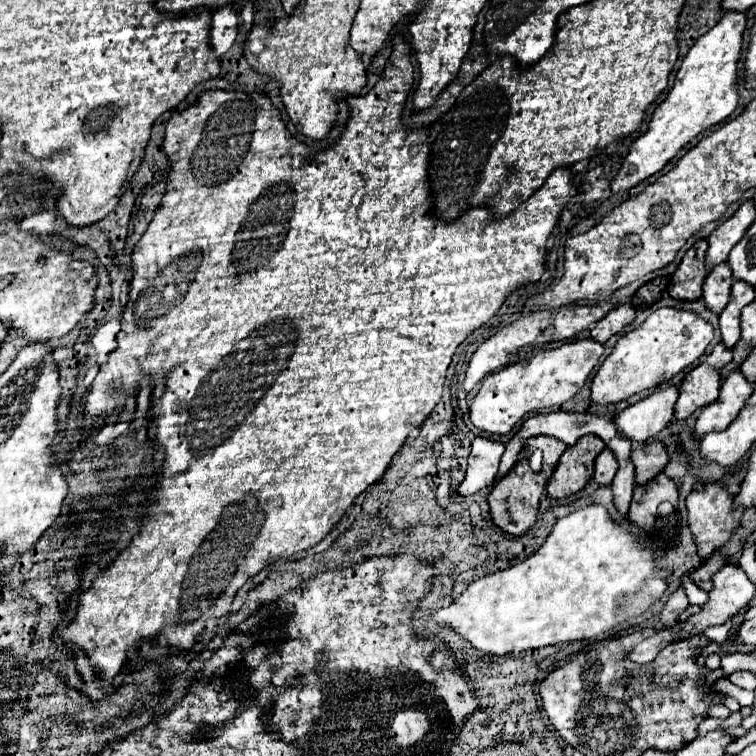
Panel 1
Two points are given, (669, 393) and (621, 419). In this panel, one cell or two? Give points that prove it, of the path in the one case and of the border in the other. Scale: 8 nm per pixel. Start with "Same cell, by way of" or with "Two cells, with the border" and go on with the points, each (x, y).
Same cell, by way of (645, 409)

